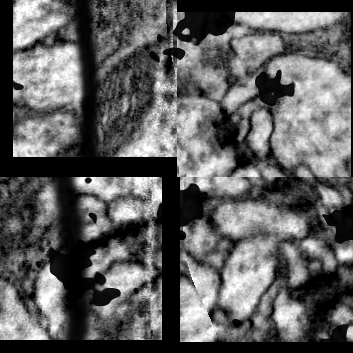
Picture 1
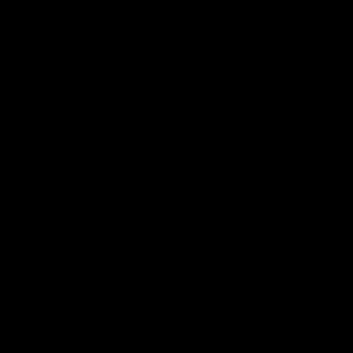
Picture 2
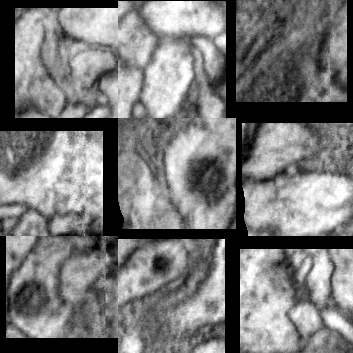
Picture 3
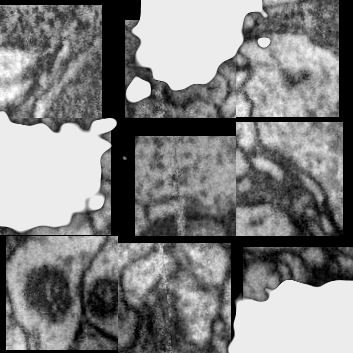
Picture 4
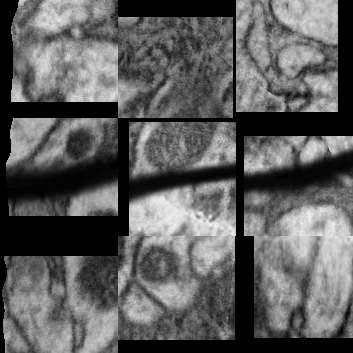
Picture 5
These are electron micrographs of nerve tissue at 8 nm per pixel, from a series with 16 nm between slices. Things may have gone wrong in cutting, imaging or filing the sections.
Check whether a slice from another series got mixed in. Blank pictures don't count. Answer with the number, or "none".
none

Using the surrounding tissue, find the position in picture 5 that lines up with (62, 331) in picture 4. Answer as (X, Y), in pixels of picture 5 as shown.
(110, 317)

